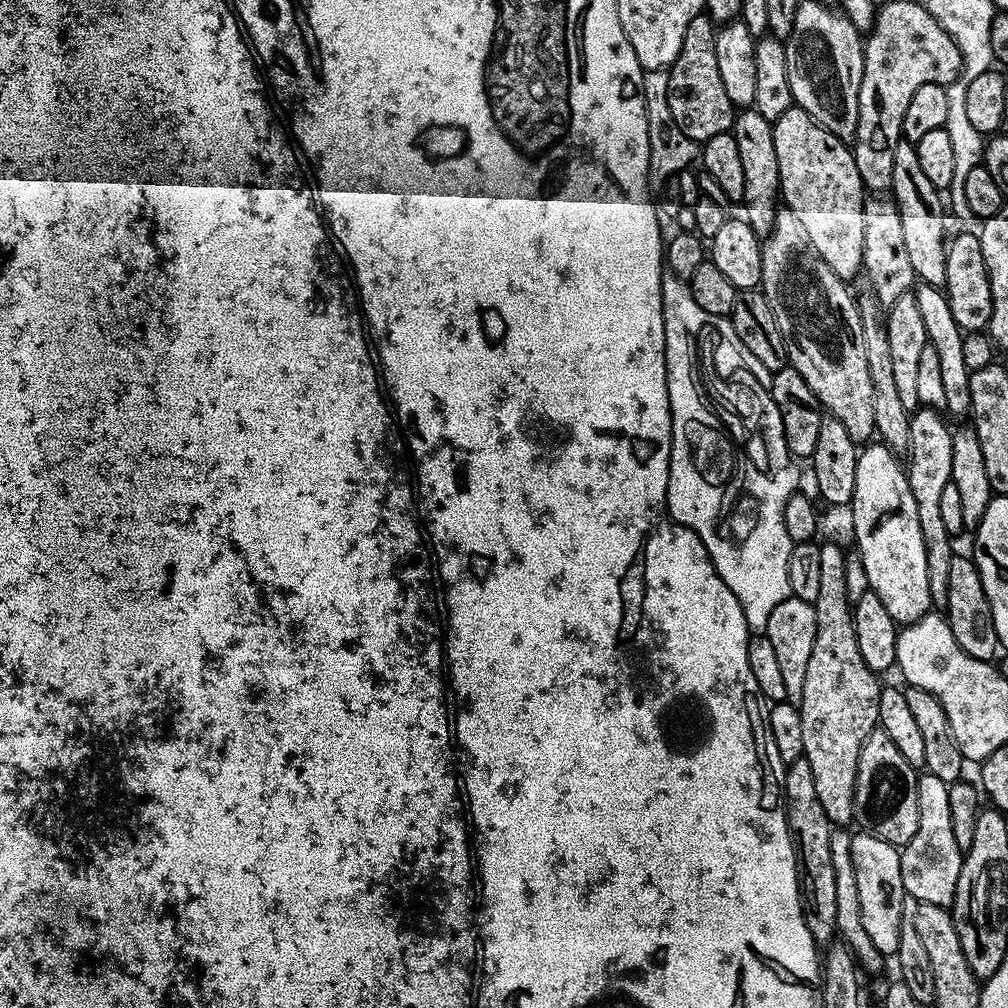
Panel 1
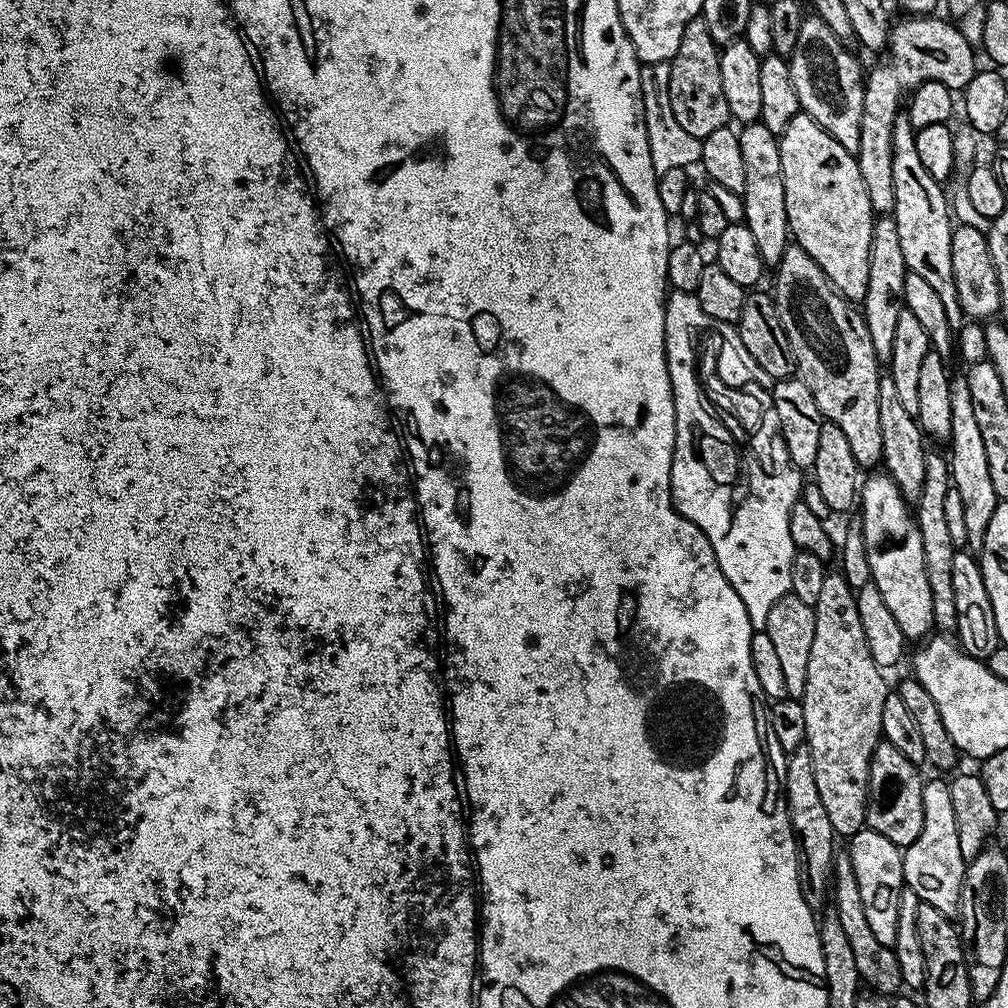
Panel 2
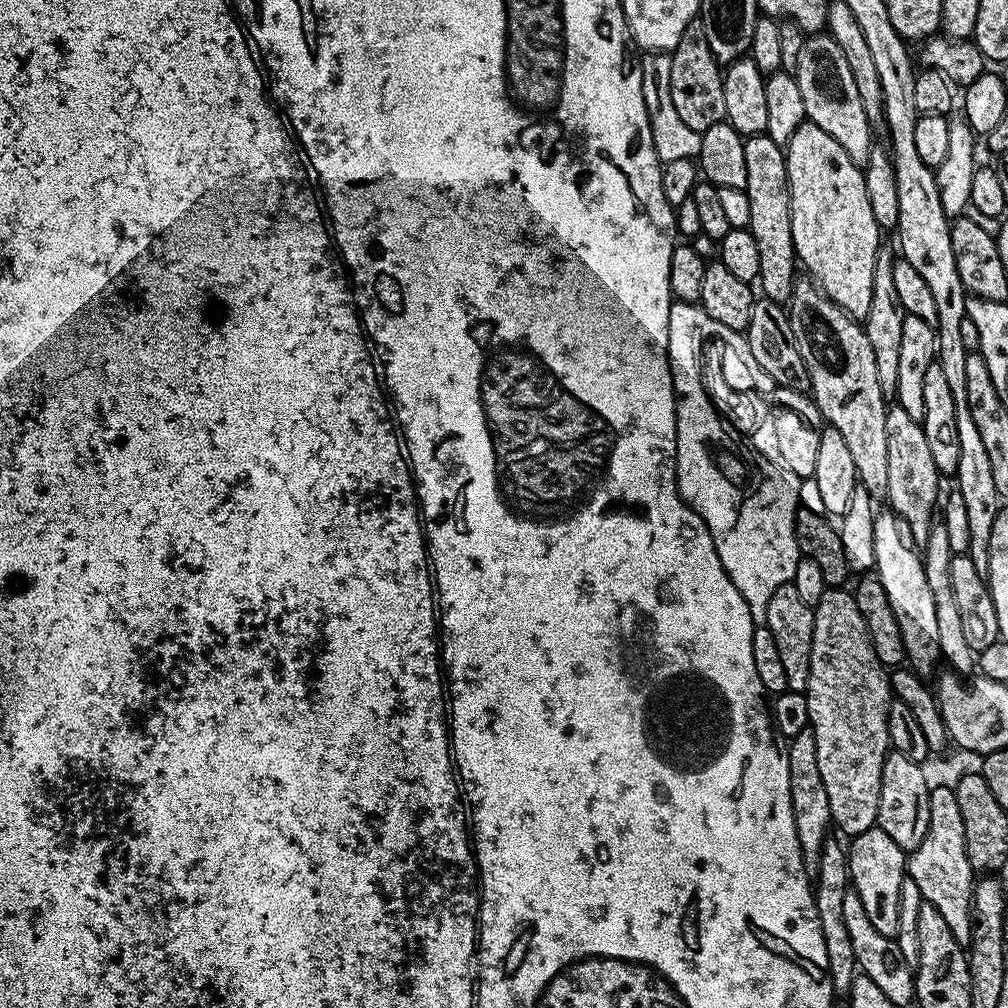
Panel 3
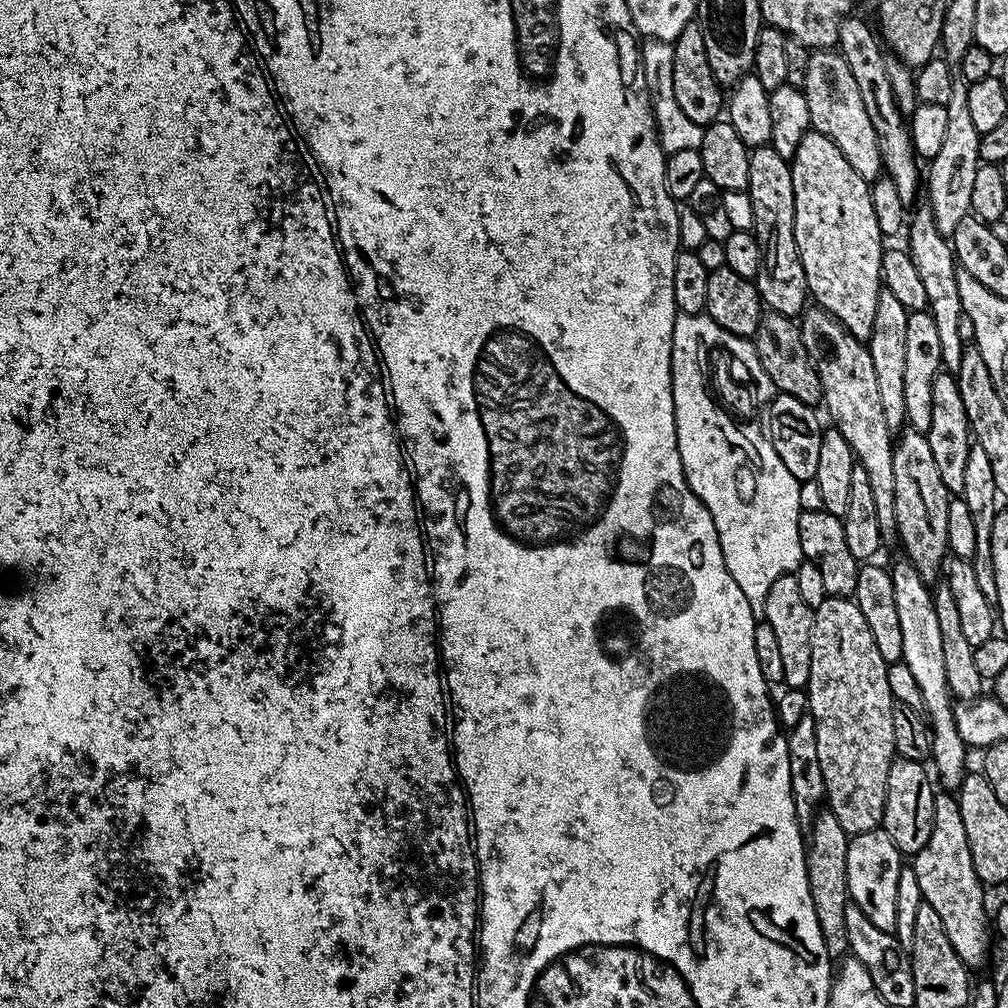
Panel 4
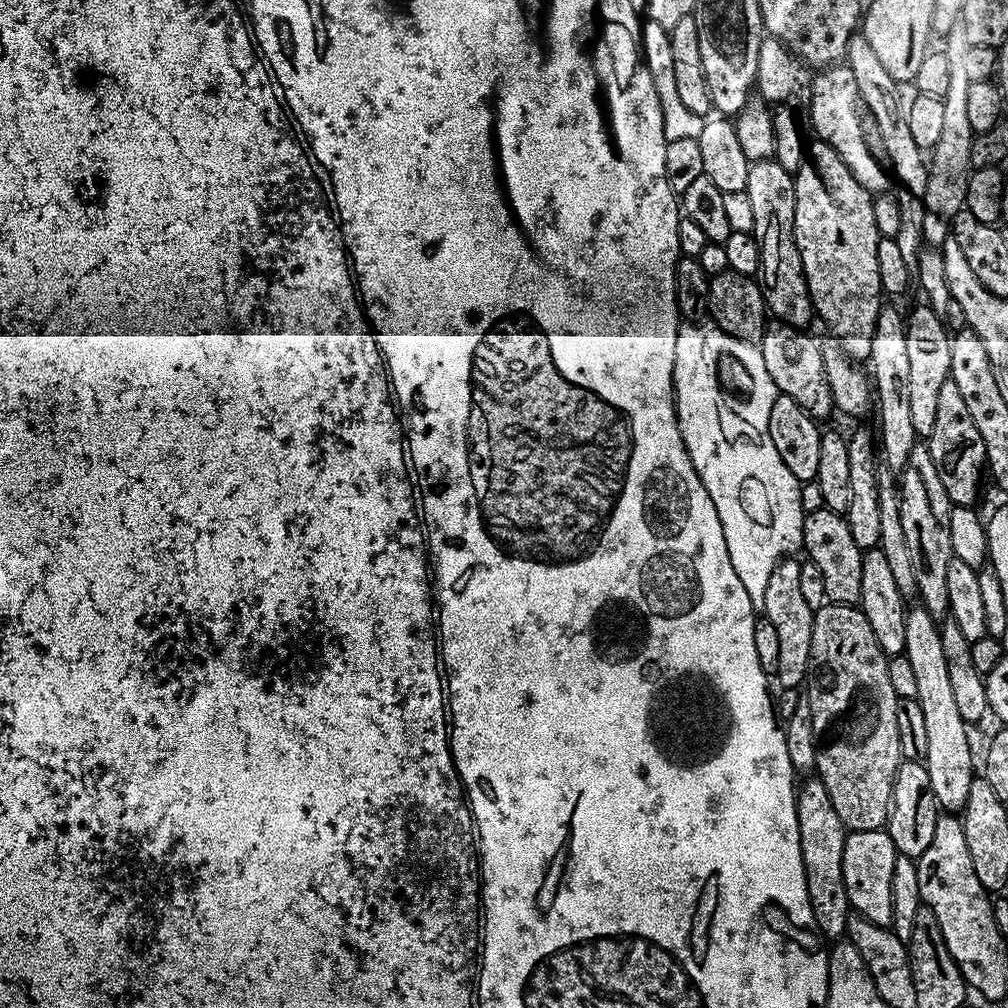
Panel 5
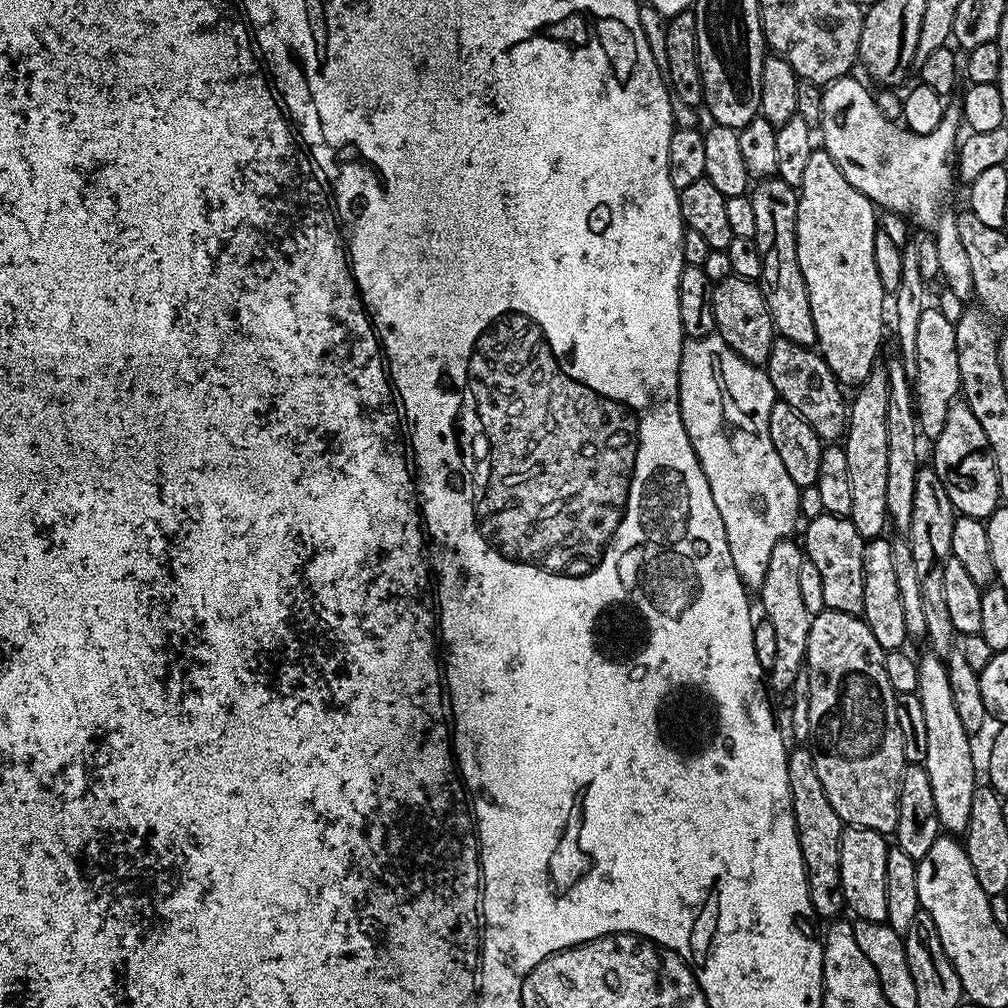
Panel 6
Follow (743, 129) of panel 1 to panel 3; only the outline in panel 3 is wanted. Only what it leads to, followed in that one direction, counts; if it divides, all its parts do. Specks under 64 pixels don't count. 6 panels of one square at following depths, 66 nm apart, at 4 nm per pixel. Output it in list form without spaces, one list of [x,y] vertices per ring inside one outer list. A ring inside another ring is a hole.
[[[766,134],[750,136],[745,139],[744,149],[746,150],[746,191],[750,198],[750,222],[748,231],[754,234],[758,242],[758,255],[762,261],[760,267],[760,287],[765,297],[779,304],[784,304],[792,296],[792,287],[797,282],[798,261],[794,250],[794,238],[792,237],[792,211],[790,210],[790,190],[788,189],[788,171],[784,165],[786,155],[785,149],[775,144]]]

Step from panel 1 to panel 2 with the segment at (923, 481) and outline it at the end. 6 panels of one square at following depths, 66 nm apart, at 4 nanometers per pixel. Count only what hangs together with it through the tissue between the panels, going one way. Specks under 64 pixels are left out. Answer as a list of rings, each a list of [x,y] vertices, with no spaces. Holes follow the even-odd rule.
[[[932,450],[927,453],[925,462],[925,481],[920,496],[914,502],[914,515],[922,538],[922,558],[926,566],[926,582],[930,582],[930,602],[934,606],[932,623],[941,633],[952,634],[956,631],[958,610],[954,607],[951,572],[954,554],[958,549],[950,538],[950,529],[946,523],[946,494],[950,487],[949,461]]]

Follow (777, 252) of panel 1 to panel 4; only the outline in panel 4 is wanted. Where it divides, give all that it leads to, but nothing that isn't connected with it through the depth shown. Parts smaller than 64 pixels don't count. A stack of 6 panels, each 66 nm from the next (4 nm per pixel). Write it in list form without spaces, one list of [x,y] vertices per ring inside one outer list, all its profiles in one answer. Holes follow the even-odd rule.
[[[819,306],[805,307],[799,317],[800,333],[802,342],[812,359],[812,365],[816,367],[818,378],[822,382],[824,391],[823,407],[828,407],[832,415],[831,423],[850,442],[850,450],[856,455],[856,463],[862,470],[866,470],[866,479],[870,482],[870,490],[874,497],[874,507],[878,513],[878,530],[881,541],[885,545],[896,544],[898,540],[897,526],[894,510],[894,433],[886,426],[886,414],[882,414],[882,401],[878,395],[878,381],[874,374],[874,362],[870,362],[868,345],[865,341],[854,338],[839,320],[829,314],[826,309]]]

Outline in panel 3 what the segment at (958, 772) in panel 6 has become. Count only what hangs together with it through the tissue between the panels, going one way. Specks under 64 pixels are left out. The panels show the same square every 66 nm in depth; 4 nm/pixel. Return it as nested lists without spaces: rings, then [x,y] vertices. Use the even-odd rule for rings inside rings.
[[[891,510],[877,511],[874,522],[874,558],[874,575],[886,589],[886,598],[890,598],[890,610],[894,610],[894,618],[898,618],[898,630],[902,630],[902,646],[907,663],[919,676],[931,677],[932,667],[936,663],[939,665],[942,660],[938,646],[934,594],[926,582],[921,553],[906,535],[905,525],[899,516]]]

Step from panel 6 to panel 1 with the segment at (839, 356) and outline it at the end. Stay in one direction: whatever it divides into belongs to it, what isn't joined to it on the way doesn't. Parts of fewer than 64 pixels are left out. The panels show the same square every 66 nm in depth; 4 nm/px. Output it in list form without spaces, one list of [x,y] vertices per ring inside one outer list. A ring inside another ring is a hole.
[[[794,106],[774,121],[774,150],[778,153],[780,195],[783,203],[794,210],[798,223],[806,230],[806,238],[814,250],[845,282],[861,275],[862,214],[866,189],[852,157],[852,149],[845,141],[828,132],[806,109]]]

